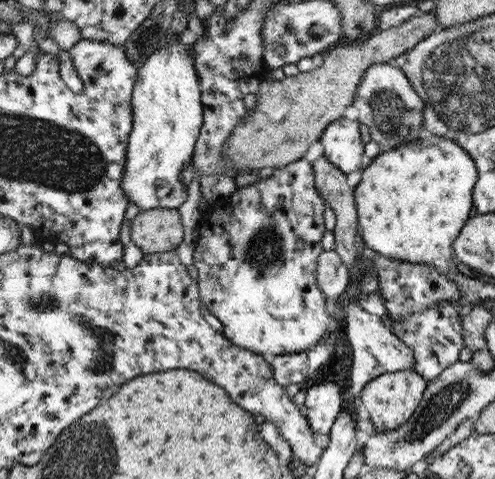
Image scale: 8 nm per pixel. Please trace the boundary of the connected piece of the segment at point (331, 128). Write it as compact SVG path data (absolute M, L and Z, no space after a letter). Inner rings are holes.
M340 117L332 121L319 140L323 146L323 156L344 174L360 168L364 154L362 132L358 132L358 122Z

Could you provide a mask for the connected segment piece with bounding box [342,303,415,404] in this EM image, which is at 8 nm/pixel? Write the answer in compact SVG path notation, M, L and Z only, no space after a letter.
M350 304L342 311L343 328L346 330L348 342L352 347L352 368L350 398L354 401L360 396L361 390L377 376L398 371L412 371L415 358L412 349L403 343L390 329L384 317L373 316L358 305Z

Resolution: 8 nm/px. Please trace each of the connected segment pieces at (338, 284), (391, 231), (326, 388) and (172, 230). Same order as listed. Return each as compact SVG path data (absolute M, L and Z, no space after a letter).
M325 251L318 260L319 287L324 294L337 300L349 283L348 270L335 251Z
M427 134L420 140L414 140L406 144L402 144L398 148L392 148L388 151L380 153L373 159L371 164L364 170L362 174L362 181L356 186L353 192L355 198L355 204L358 212L358 224L360 228L360 240L365 244L365 248L372 254L379 254L386 256L386 258L400 258L400 260L408 260L414 264L426 263L432 267L437 267L438 270L448 268L448 274L451 274L450 270L454 268L454 252L452 252L452 242L456 240L460 228L464 226L464 222L470 218L470 210L472 210L472 194L475 194L474 184L479 179L479 170L476 169L475 160L472 160L470 153L467 149L462 148L455 141L448 140L443 136L436 136L435 134Z
M336 384L312 386L304 404L312 430L328 434L342 408L342 392Z
M168 208L139 212L131 221L132 242L146 254L174 251L185 236L180 215Z

